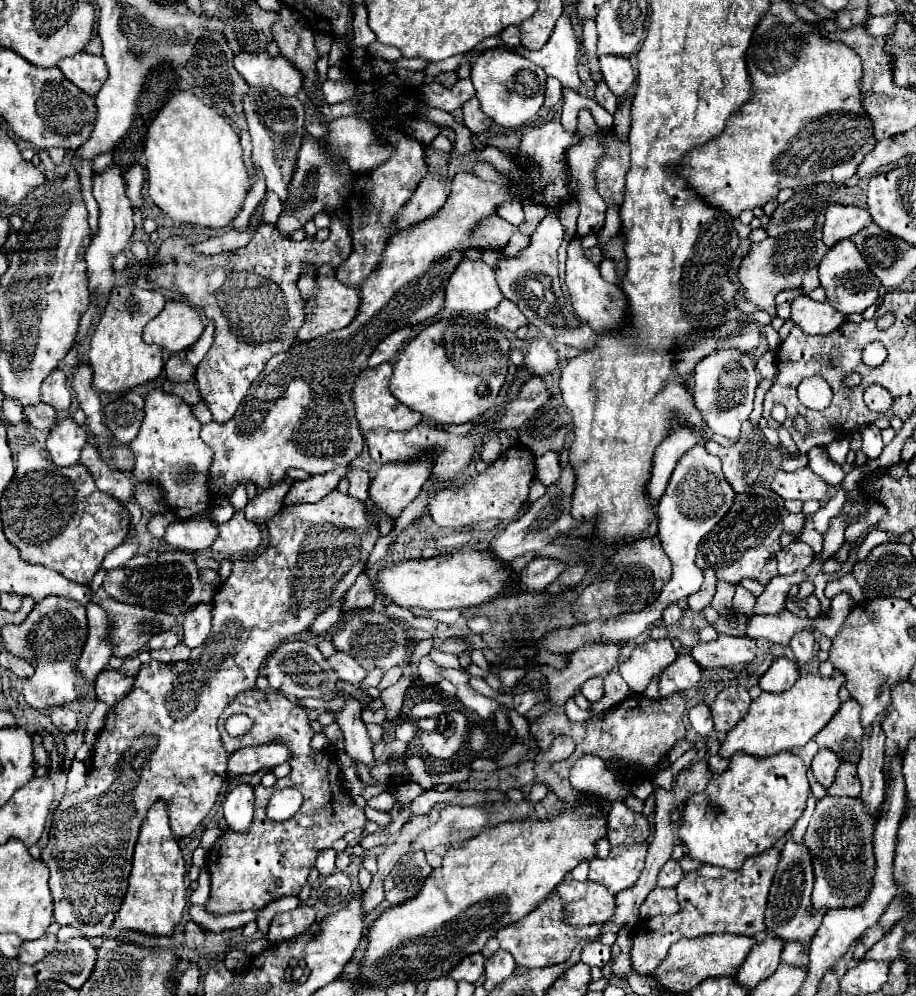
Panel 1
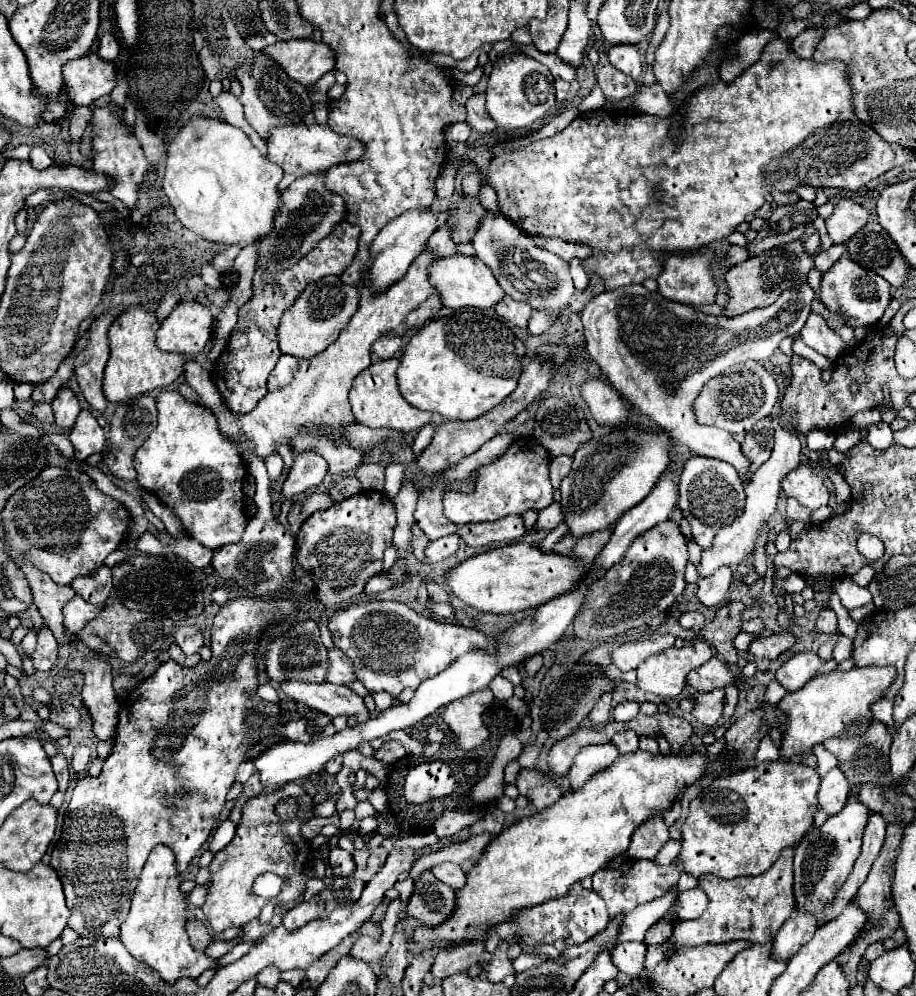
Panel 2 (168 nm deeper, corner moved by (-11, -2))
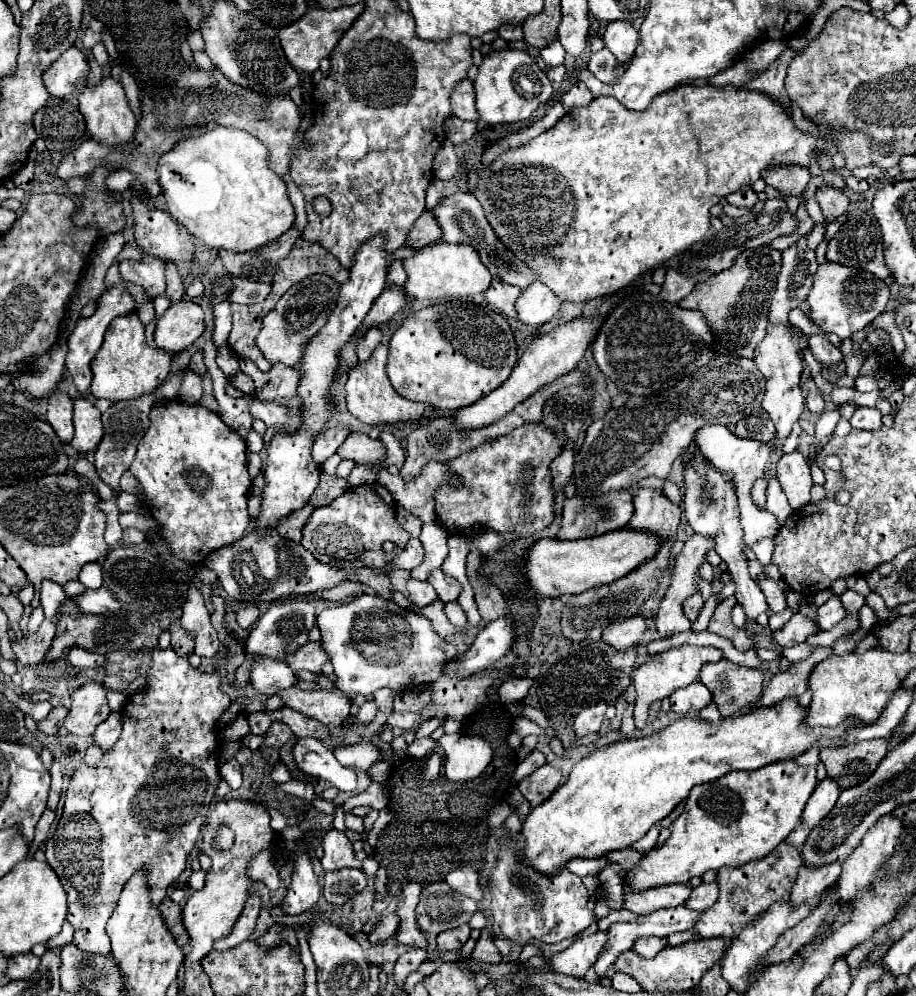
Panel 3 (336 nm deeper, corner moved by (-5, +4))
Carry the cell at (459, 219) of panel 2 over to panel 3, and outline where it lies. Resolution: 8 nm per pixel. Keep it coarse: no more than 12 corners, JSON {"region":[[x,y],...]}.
{"region":[[430,212],[410,228],[404,246],[418,248],[440,240]]}

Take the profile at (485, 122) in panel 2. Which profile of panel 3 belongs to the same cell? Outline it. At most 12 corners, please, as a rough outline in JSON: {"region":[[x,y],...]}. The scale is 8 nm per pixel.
{"region":[[462,80],[450,94],[452,114],[478,120],[474,84]]}

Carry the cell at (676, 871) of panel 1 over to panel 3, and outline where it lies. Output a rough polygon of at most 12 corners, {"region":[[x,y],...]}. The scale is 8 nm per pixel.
{"region":[[606,932],[582,936],[550,958],[554,972],[584,978]]}

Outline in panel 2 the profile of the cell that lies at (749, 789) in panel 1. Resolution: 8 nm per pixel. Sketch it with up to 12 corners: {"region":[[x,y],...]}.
{"region":[[784,760],[690,802],[694,878],[766,872],[812,828],[820,778]]}

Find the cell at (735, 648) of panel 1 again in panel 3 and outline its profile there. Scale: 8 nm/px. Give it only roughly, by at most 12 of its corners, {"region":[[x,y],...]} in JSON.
{"region":[[796,612],[784,628],[772,634],[774,648],[806,642],[820,626]]}

